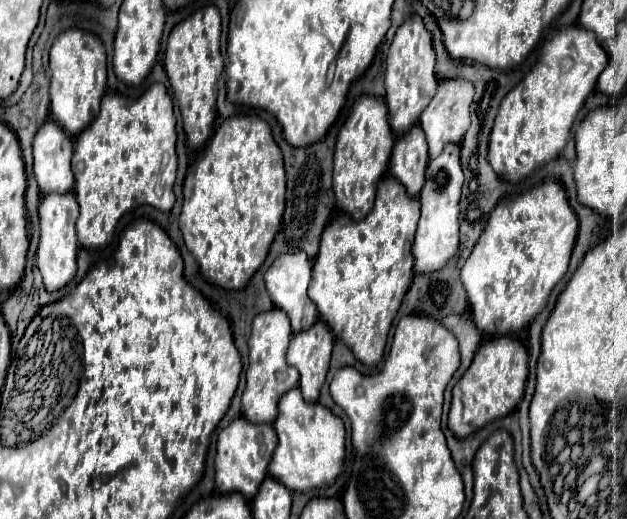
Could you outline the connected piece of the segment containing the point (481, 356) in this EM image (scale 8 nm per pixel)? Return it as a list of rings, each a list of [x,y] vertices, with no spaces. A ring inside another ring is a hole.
[[[487,338],[477,348],[471,366],[453,386],[449,428],[457,438],[465,438],[487,422],[505,416],[517,408],[527,382],[527,350],[515,338]]]

